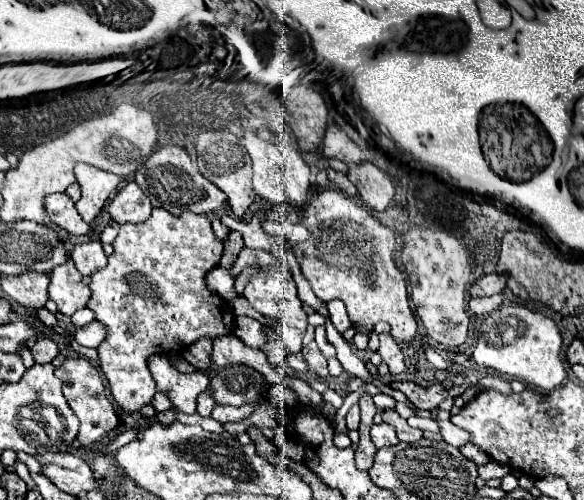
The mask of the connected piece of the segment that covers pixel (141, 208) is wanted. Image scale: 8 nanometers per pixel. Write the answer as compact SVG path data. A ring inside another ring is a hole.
M128 181L110 201L108 209L116 223L142 223L150 217L152 203L134 181Z

